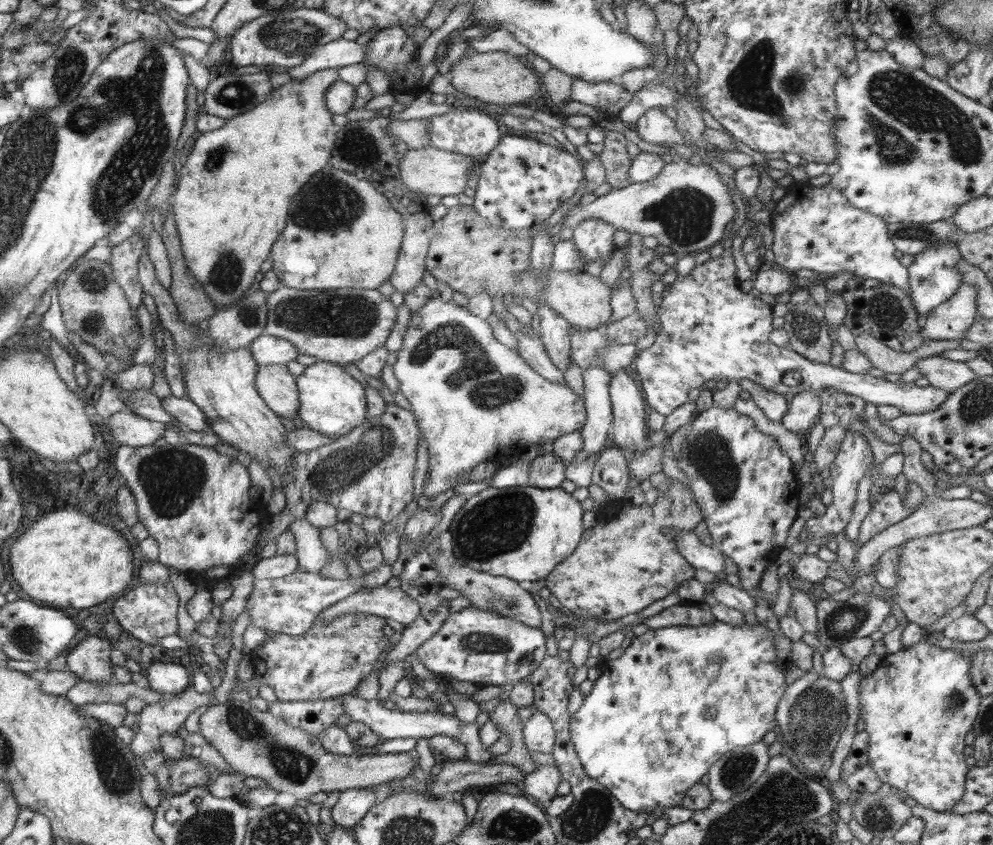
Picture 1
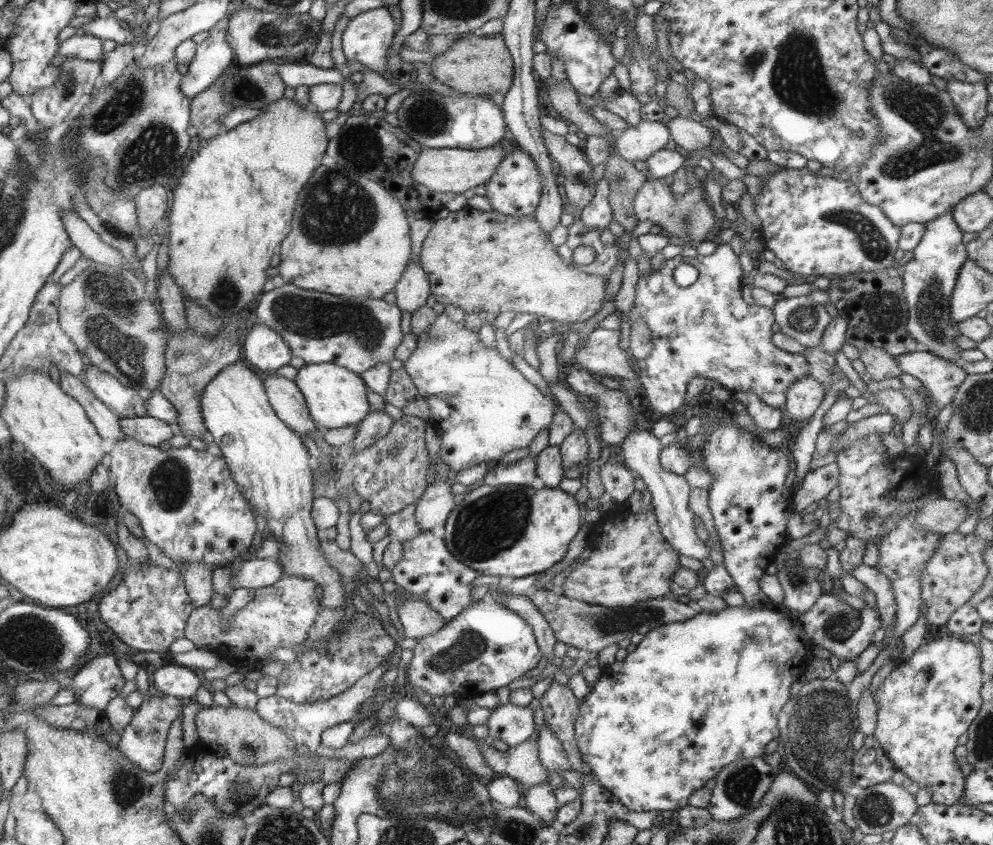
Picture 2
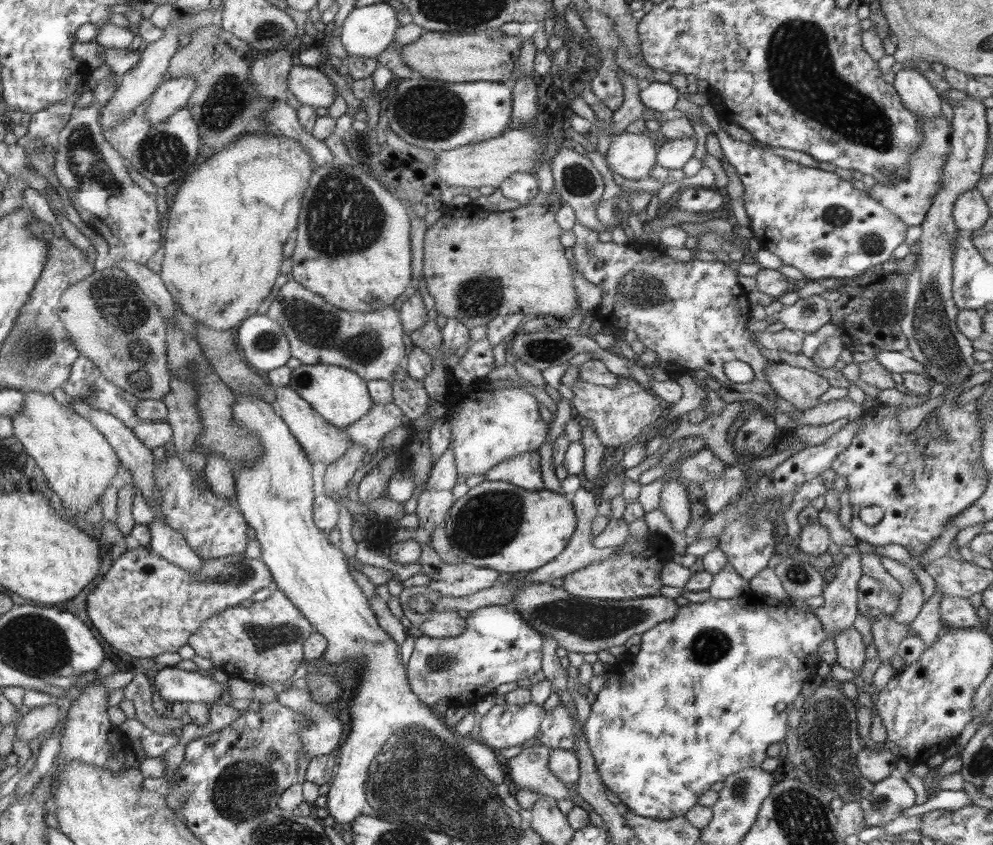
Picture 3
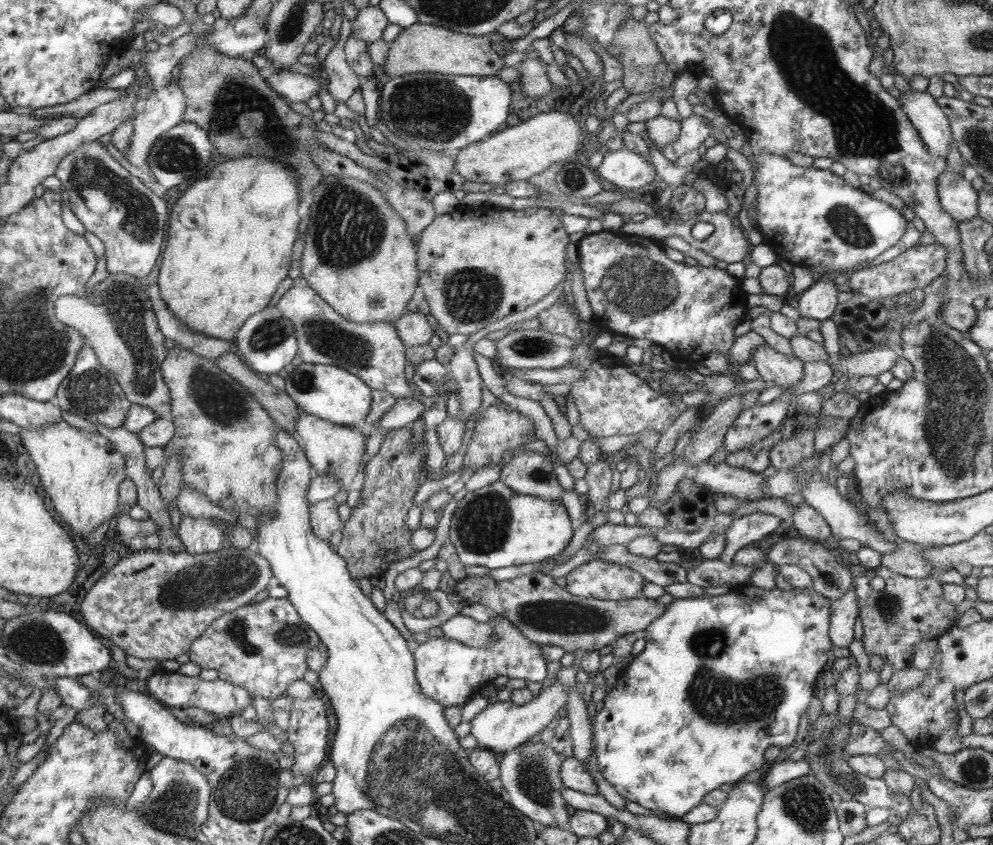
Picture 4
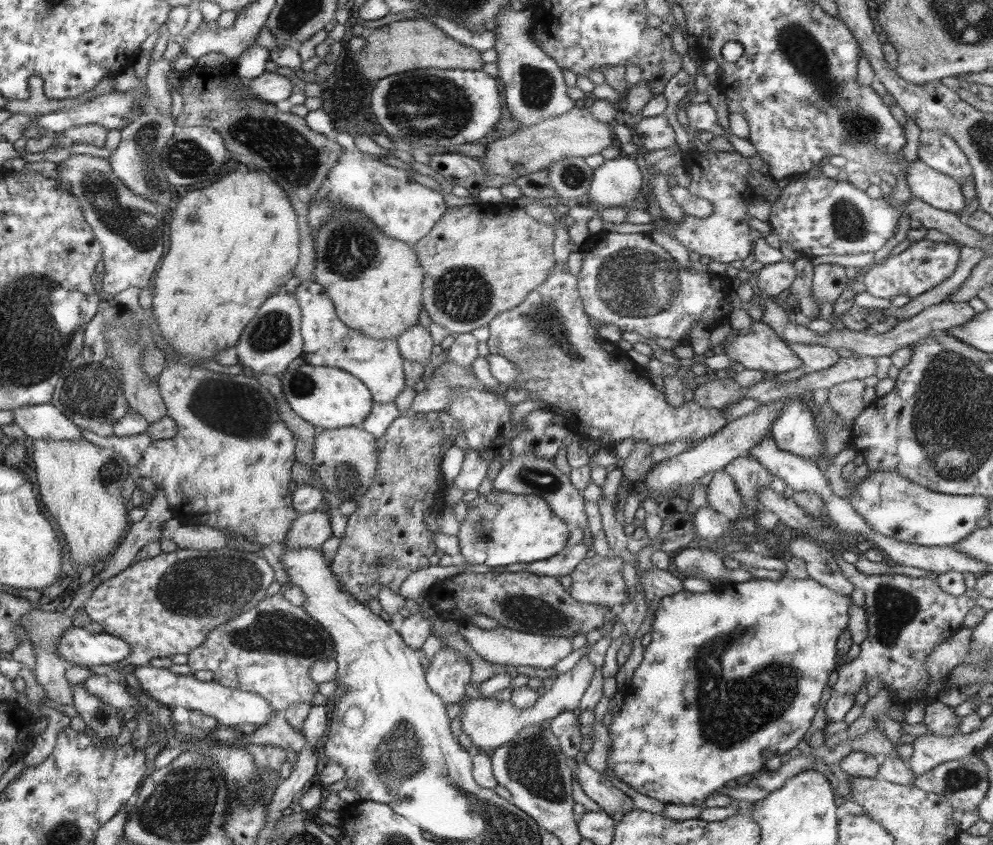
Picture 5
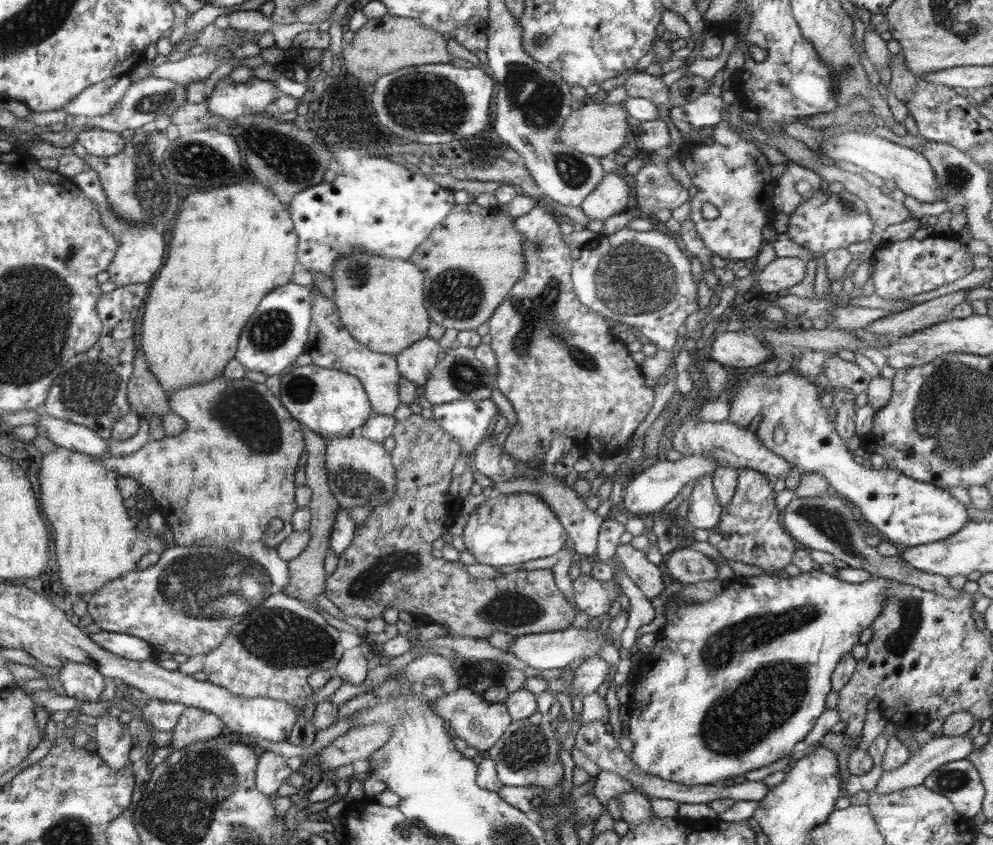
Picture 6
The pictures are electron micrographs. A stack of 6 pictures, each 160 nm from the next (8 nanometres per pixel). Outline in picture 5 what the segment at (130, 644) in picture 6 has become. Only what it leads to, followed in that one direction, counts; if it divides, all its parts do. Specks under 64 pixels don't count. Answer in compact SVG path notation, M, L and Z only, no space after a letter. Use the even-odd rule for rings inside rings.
M70 626L63 632L57 644L57 651L64 662L84 666L120 664L129 658L133 650L129 643L117 635L86 632L84 628Z

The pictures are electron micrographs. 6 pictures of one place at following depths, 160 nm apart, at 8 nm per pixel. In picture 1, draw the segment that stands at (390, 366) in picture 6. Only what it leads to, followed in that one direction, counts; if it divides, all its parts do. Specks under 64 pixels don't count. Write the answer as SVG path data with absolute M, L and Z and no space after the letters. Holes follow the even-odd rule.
M280 285L266 299L264 333L293 342L302 354L344 367L385 346L397 322L396 306L377 288L296 290Z

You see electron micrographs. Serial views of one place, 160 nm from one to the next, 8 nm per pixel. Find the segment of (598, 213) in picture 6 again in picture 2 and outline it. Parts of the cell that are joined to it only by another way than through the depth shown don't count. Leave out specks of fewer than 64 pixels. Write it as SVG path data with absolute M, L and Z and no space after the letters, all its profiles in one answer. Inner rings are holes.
M641 121L632 127L626 127L617 132L615 152L628 162L642 160L645 162L659 150L662 150L668 140L670 131L662 121Z

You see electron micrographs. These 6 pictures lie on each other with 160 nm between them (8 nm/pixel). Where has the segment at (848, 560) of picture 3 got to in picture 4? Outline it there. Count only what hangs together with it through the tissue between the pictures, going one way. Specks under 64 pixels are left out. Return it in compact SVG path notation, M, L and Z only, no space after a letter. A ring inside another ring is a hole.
M851 588L840 598L831 599L829 635L834 646L847 648L854 640L854 623L858 616L856 593Z

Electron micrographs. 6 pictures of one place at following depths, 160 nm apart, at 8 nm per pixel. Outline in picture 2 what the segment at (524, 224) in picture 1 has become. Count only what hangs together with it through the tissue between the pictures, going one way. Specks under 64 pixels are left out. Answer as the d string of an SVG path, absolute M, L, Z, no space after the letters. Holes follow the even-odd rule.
M509 145L510 151L504 161L498 166L497 173L485 185L487 197L492 204L494 211L502 214L514 215L517 217L529 216L536 213L542 198L542 188L544 188L544 178L541 168L533 161L531 155L520 146Z

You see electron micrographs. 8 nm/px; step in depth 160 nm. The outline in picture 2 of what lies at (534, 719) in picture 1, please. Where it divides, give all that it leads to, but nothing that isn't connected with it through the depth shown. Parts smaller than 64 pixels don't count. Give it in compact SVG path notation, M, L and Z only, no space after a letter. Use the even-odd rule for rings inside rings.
M542 725L540 735L537 736L538 752L540 762L544 769L549 772L559 772L559 770L571 770L566 751L556 735L547 727Z

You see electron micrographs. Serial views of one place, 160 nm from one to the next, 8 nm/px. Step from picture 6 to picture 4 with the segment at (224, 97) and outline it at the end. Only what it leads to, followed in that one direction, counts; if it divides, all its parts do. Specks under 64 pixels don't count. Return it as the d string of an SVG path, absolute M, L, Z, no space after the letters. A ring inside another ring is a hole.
M289 69L274 73L266 81L288 102L306 103L310 97L319 96L322 90L316 79Z

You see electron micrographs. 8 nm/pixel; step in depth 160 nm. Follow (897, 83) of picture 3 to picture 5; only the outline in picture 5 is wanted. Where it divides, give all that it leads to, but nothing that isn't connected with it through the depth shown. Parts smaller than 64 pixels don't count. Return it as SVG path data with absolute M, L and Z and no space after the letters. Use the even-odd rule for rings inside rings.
M922 130L919 141L917 157L924 164L952 177L960 184L967 178L973 179L972 166L952 137L940 134L937 130Z

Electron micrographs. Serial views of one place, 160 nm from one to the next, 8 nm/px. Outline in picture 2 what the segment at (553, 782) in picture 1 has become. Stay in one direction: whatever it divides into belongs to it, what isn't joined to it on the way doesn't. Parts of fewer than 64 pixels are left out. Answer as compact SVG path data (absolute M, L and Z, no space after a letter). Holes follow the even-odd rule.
M547 778L545 782L531 786L524 794L524 802L526 808L538 819L545 824L556 825L555 818L557 817L557 810L560 808L556 797L554 796L554 789L550 785L550 779Z

